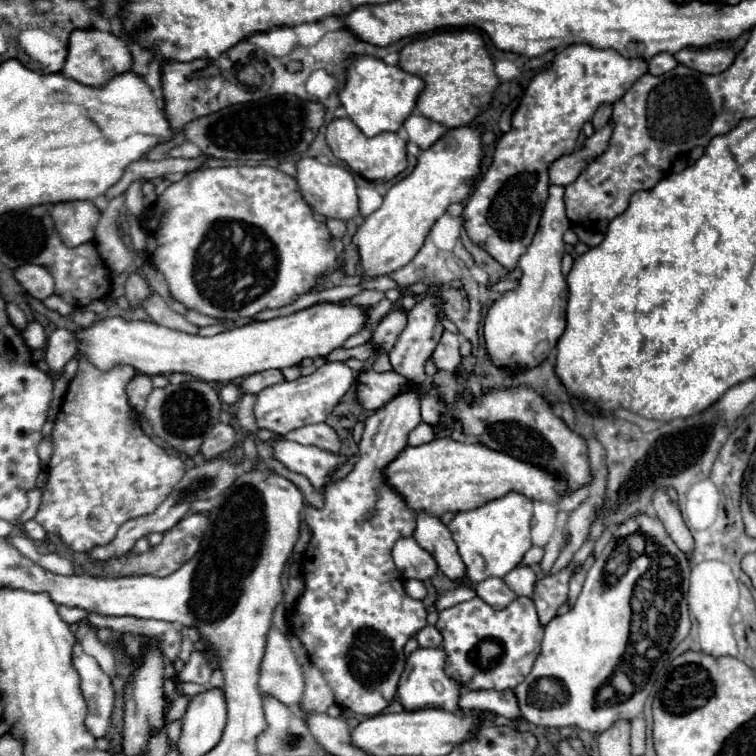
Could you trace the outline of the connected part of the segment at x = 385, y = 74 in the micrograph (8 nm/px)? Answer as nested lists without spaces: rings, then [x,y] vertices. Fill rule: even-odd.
[[[352,55],[352,59],[354,61],[348,67],[346,85],[338,93],[338,99],[348,113],[348,119],[352,119],[366,137],[374,137],[384,131],[398,131],[398,127],[412,113],[416,97],[420,95],[420,89],[424,89],[424,81],[376,57]]]

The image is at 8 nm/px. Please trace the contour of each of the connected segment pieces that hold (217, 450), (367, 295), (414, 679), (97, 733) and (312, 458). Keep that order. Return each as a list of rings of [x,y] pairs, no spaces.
[[[218,423],[208,431],[208,437],[204,437],[202,455],[204,459],[214,459],[214,457],[220,457],[224,451],[232,449],[234,445],[236,445],[234,427],[226,423]]]
[[[362,291],[360,295],[356,295],[352,299],[346,299],[346,301],[354,303],[354,305],[376,305],[382,299],[384,299],[384,293],[380,293],[380,291]]]
[[[418,647],[416,651],[412,651],[408,655],[404,671],[402,671],[400,681],[398,681],[398,691],[396,691],[396,697],[406,711],[444,709],[450,713],[460,713],[458,701],[460,701],[462,683],[458,683],[456,679],[446,675],[444,663],[446,663],[446,651],[442,647],[434,647],[434,649]]]
[[[74,645],[72,663],[80,675],[80,689],[88,703],[86,729],[94,737],[104,737],[110,727],[110,717],[112,717],[112,707],[114,707],[112,679],[100,669],[94,657],[82,651],[80,645]]]
[[[270,439],[266,441],[266,445],[274,449],[276,461],[280,461],[290,471],[306,475],[314,487],[322,487],[328,481],[330,473],[346,461],[346,457],[342,455],[328,453],[318,447],[304,447],[288,439]]]

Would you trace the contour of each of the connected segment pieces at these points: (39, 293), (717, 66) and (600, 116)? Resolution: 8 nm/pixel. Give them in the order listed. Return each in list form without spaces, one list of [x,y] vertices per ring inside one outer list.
[[[20,265],[14,271],[14,277],[18,279],[18,283],[36,299],[46,299],[54,293],[54,281],[52,275],[40,267],[40,265]]]
[[[724,47],[682,49],[676,53],[676,59],[682,65],[688,65],[700,73],[722,73],[734,63],[736,53],[732,49],[724,49]]]
[[[602,105],[602,107],[596,111],[594,119],[592,119],[592,125],[594,125],[594,129],[602,129],[602,127],[608,123],[610,115],[612,115],[612,105]]]

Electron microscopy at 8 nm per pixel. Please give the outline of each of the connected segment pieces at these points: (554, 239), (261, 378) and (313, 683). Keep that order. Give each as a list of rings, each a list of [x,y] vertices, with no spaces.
[[[552,185],[548,189],[548,201],[542,211],[542,219],[538,223],[538,231],[528,247],[528,251],[520,257],[518,267],[522,269],[520,285],[502,295],[490,307],[484,321],[484,339],[486,349],[494,365],[502,367],[536,367],[544,359],[548,359],[550,351],[556,347],[560,335],[566,327],[566,301],[568,301],[568,285],[562,275],[560,263],[564,255],[562,235],[570,229],[570,221],[564,211],[564,187]]]
[[[270,369],[270,371],[262,371],[262,373],[254,373],[250,377],[244,377],[242,383],[240,383],[240,391],[258,395],[262,389],[266,389],[270,385],[276,385],[280,381],[284,381],[282,373],[278,369]]]
[[[306,663],[302,667],[304,679],[306,679],[306,687],[304,687],[304,697],[300,703],[302,713],[306,713],[308,709],[318,711],[318,713],[326,713],[326,709],[330,705],[334,705],[334,693],[330,689],[330,685],[324,681],[324,675],[320,673],[320,669],[312,663]]]

